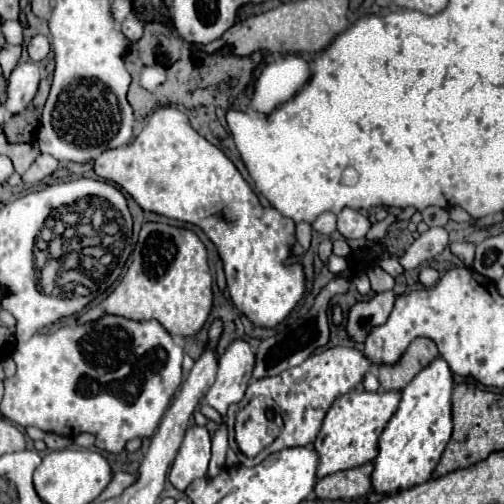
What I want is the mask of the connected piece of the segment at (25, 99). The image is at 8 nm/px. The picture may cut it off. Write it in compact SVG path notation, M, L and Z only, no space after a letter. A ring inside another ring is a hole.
M31 61L17 63L17 67L13 69L9 77L9 85L7 85L7 103L5 103L7 111L21 113L35 97L37 87L39 87L37 65Z

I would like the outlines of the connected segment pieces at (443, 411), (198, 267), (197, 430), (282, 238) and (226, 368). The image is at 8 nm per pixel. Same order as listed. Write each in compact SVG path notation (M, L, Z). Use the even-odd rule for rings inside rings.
M437 357L429 367L425 367L415 379L401 391L399 409L383 429L377 445L377 457L371 473L371 487L377 493L397 493L403 489L411 489L415 485L425 483L449 437L453 431L451 425L451 389L453 389L453 373L449 365Z
M145 223L131 255L133 259L123 281L105 301L75 315L77 323L91 323L103 315L119 315L133 321L155 319L171 335L181 335L185 339L195 337L209 319L213 307L213 279L201 239L189 229L179 229L165 223Z
M193 425L187 429L183 443L177 451L173 467L169 471L169 481L179 489L187 489L193 479L205 477L211 459L211 435L205 427Z
M179 109L153 111L133 143L109 149L95 159L95 173L125 189L143 211L201 227L223 261L231 301L255 325L279 325L303 297L301 265L285 265L297 241L295 223L275 207L263 207L233 161L201 137Z
M233 339L219 357L215 383L209 387L205 401L223 417L231 403L239 403L249 387L255 369L255 353L245 339Z

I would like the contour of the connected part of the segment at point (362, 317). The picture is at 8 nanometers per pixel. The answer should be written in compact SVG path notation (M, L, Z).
M385 291L377 293L369 301L359 301L357 305L353 305L345 327L349 339L353 343L365 343L371 329L387 321L393 309L393 301L395 301L395 291Z

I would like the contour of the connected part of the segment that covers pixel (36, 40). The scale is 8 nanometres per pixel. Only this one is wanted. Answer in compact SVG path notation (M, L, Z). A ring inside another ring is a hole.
M35 35L29 45L27 45L27 53L31 61L43 61L49 55L51 47L49 47L49 39L45 35Z

